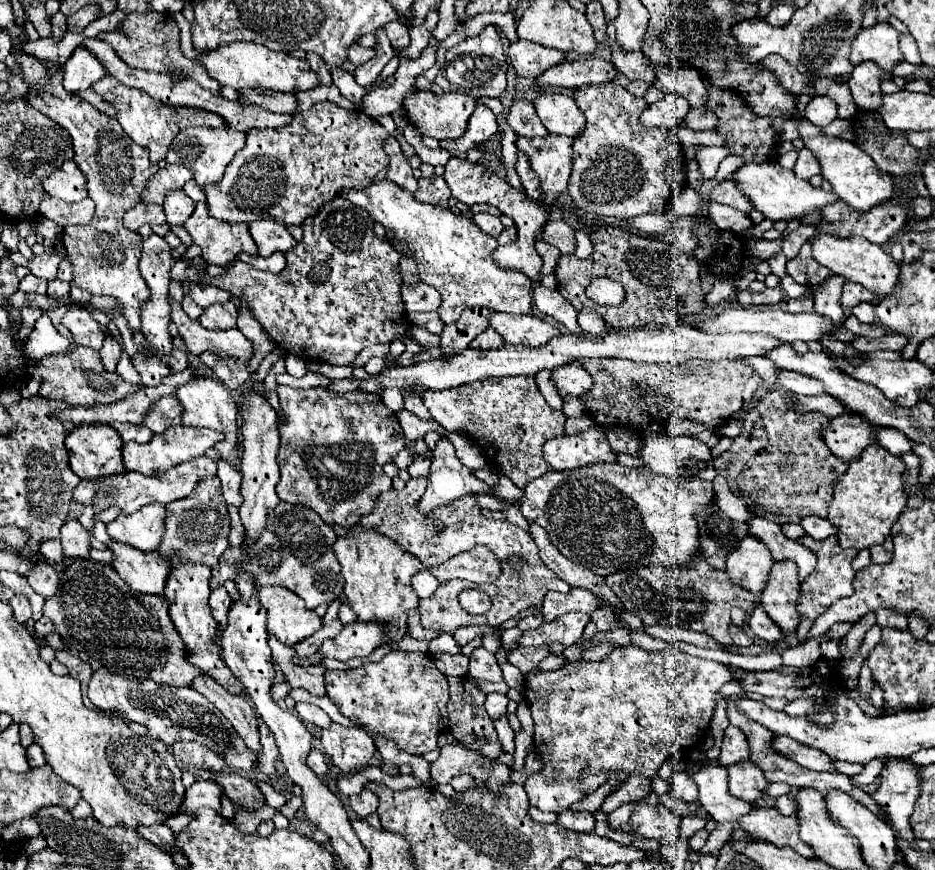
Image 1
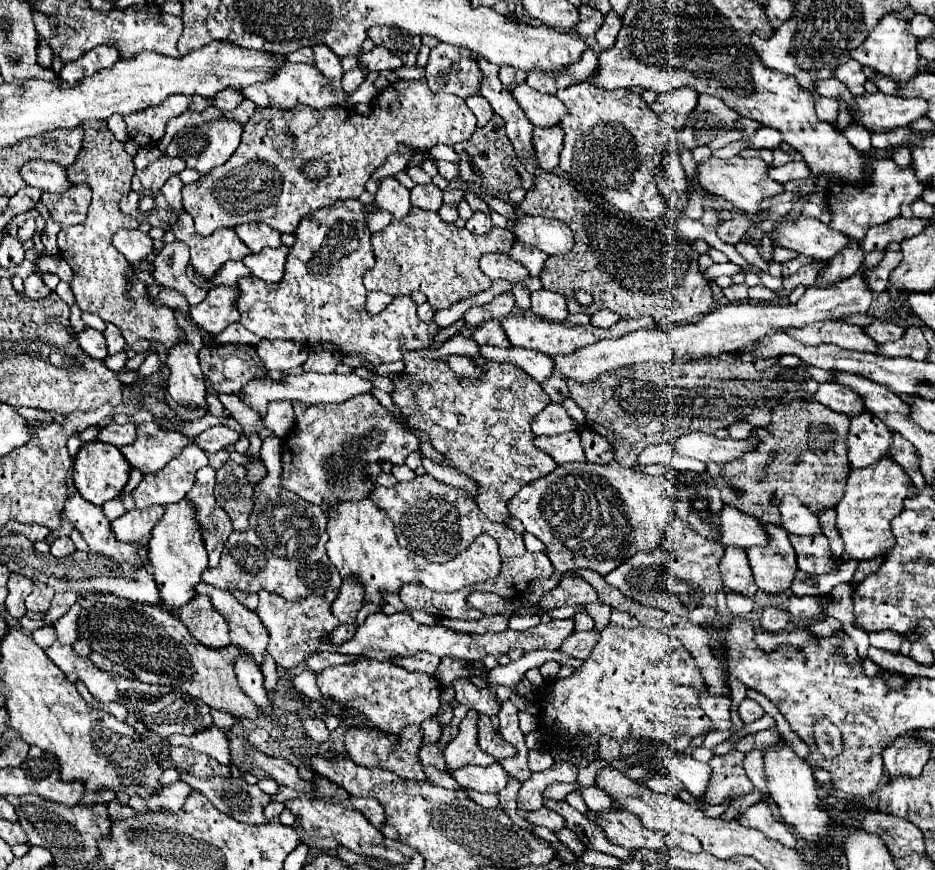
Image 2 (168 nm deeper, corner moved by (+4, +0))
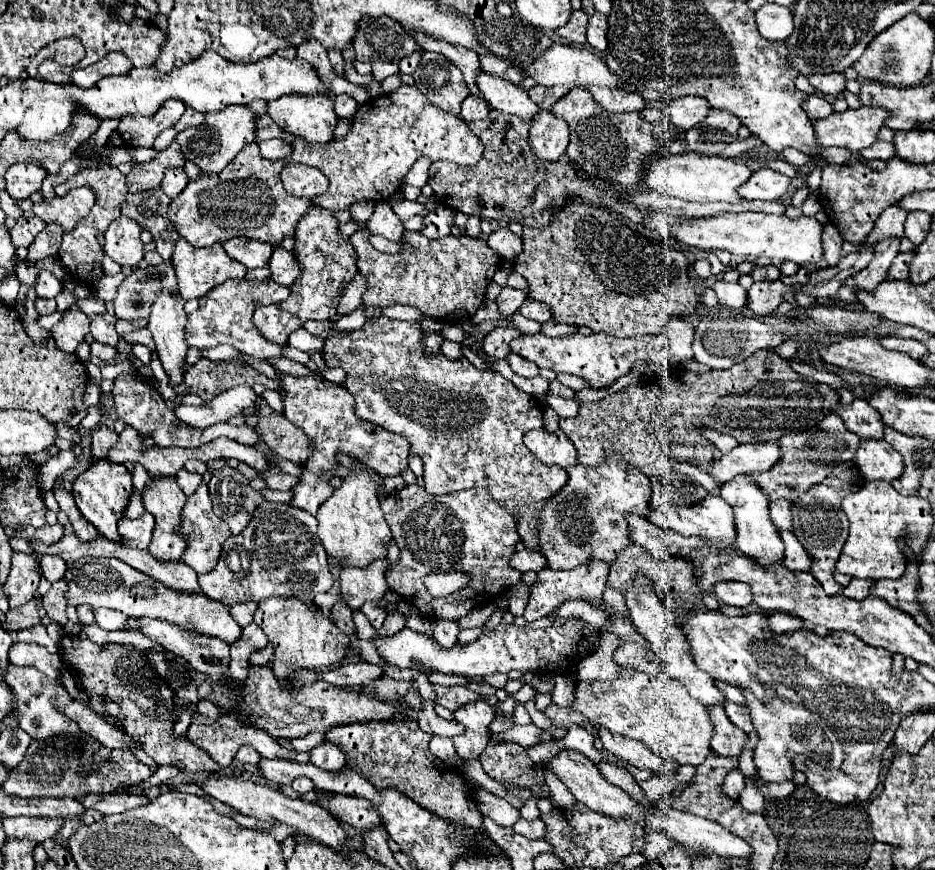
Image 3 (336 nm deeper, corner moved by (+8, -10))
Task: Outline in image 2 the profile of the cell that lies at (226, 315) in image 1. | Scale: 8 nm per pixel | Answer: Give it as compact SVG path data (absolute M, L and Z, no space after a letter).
M214 286L198 306L190 308L190 318L200 330L218 334L228 324L240 322L236 300L238 286Z

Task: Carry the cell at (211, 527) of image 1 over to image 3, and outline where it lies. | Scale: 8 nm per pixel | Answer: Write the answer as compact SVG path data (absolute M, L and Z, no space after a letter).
M202 480L202 484L196 488L196 492L186 500L186 506L184 506L184 514L182 514L182 526L184 526L184 532L188 536L188 548L186 552L182 554L182 562L188 564L190 568L194 568L198 574L208 574L216 562L218 562L218 556L220 556L220 550L222 550L222 542L232 536L230 528L212 512L212 504L210 504L210 498L208 498L208 486L206 482Z

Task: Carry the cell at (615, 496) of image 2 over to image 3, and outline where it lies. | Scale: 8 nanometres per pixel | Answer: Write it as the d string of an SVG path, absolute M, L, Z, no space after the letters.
M610 456L598 468L576 464L568 468L568 482L544 502L538 522L538 546L550 570L568 570L590 560L614 564L614 558L634 542L630 540L628 514L648 518L650 480L632 464Z

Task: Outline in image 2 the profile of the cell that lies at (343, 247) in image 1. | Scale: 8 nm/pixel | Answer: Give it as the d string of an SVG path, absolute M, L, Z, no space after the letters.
M342 200L332 206L322 206L314 214L302 218L296 230L296 242L290 248L286 260L284 278L276 284L262 282L254 276L244 276L238 280L240 296L238 296L238 312L242 316L242 326L260 338L268 340L294 340L304 346L324 346L330 350L338 350L342 354L364 354L372 352L382 362L396 362L402 358L402 346L406 350L430 348L434 336L440 326L436 322L422 322L416 314L416 302L410 296L394 298L386 310L378 316L370 316L364 310L366 288L362 286L362 278L370 266L374 266L374 252L370 244L370 230L366 226L364 206L358 200Z

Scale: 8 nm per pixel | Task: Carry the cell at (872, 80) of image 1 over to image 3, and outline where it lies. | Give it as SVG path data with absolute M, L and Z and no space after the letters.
M826 74L826 76L810 76L810 84L820 92L820 94L832 94L840 96L846 90L846 76L844 74Z

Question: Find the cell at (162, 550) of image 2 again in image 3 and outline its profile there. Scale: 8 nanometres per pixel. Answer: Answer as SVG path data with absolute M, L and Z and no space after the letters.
M156 478L156 480L148 482L148 486L142 494L142 500L144 500L146 512L154 514L154 518L156 518L156 528L154 528L154 536L148 544L148 552L160 562L178 562L188 546L188 540L176 532L176 528L182 524L182 508L186 504L184 492L178 488L174 478Z

